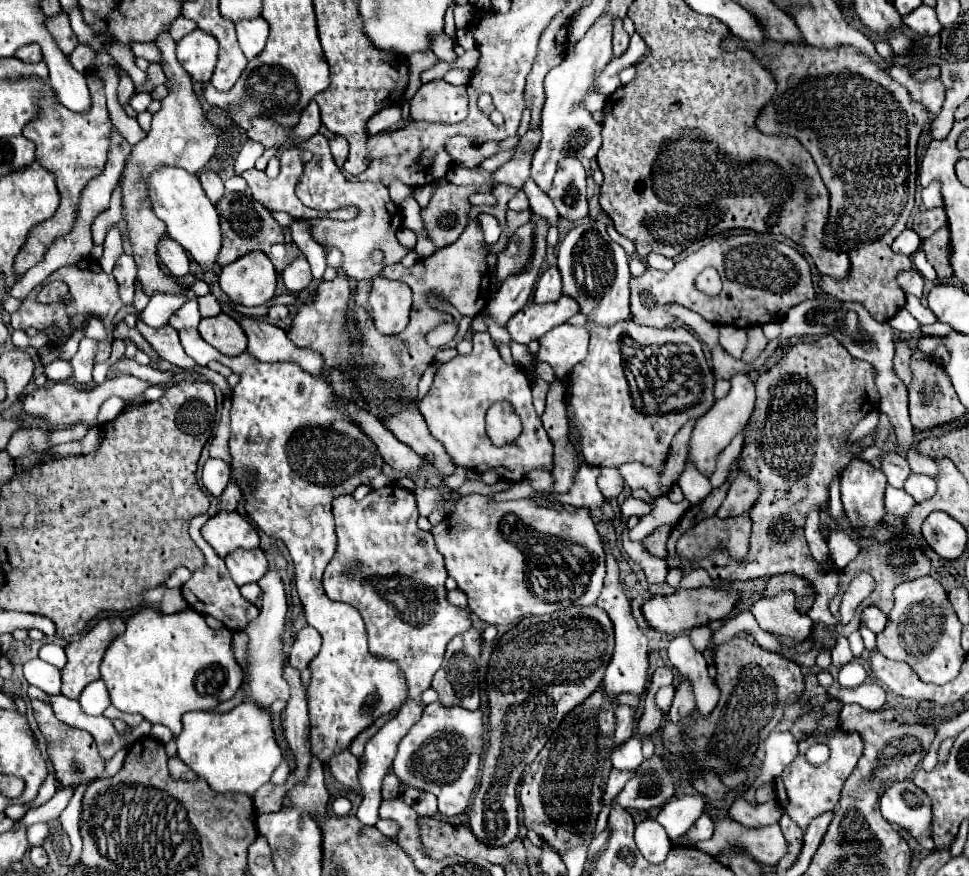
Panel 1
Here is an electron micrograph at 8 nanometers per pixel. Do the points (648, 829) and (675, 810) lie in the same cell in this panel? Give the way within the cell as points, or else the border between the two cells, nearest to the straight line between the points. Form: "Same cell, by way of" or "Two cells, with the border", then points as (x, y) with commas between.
Two cells, with the border (656, 820), (665, 828), (667, 836), (675, 844)

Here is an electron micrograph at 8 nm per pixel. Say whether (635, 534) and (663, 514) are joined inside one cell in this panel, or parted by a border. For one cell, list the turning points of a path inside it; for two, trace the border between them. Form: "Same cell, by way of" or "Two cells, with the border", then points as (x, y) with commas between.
Same cell, by way of (652, 523)

